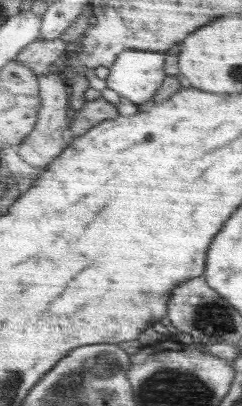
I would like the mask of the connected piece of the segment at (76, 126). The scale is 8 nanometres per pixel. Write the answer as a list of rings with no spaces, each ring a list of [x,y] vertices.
[[[101,96],[93,101],[86,101],[75,112],[74,119],[69,122],[68,128],[72,130],[75,136],[79,137],[104,120],[112,120],[118,115],[116,107]]]

